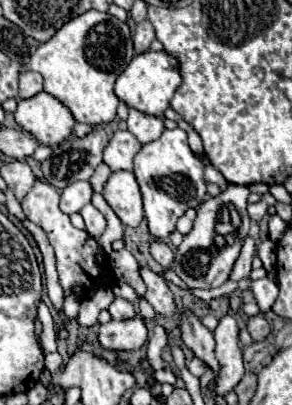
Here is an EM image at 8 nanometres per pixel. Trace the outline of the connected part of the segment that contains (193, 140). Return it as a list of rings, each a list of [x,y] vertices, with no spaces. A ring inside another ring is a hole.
[[[178,121],[178,127],[180,129],[184,129],[186,131],[186,135],[188,135],[188,145],[190,145],[190,149],[196,153],[196,155],[202,155],[204,153],[204,149],[202,149],[202,139],[198,137],[198,133],[186,123],[186,121]]]

